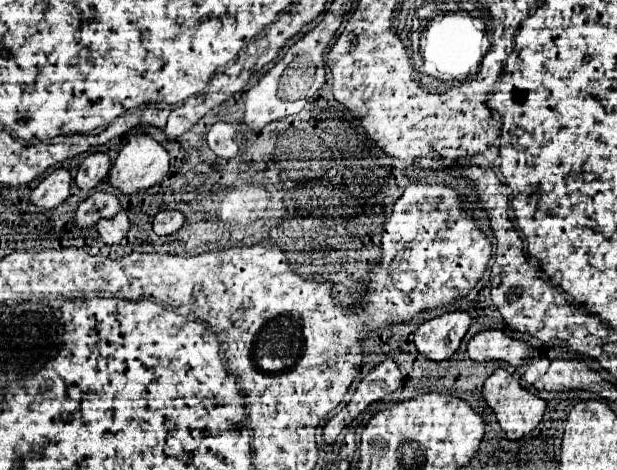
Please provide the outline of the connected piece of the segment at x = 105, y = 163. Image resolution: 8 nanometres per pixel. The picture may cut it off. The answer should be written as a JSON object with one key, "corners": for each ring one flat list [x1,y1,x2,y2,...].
{"corners":[[92,153,86,157,86,161,80,165,76,175,76,185,84,191,94,189,110,171,110,159,104,153]]}

